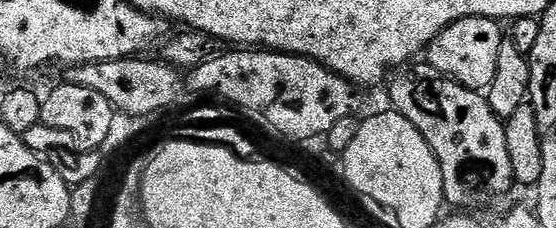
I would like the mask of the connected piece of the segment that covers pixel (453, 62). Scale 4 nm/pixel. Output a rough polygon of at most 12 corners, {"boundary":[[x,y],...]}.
{"boundary":[[464,18],[427,47],[428,65],[463,88],[495,80],[502,23]]}

